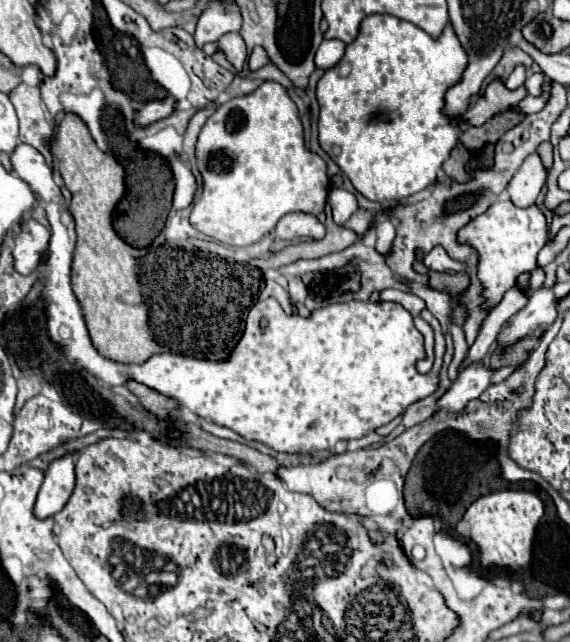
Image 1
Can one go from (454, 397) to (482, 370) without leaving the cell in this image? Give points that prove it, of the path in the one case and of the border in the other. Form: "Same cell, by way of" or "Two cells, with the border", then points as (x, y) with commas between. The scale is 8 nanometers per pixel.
Same cell, by way of (471, 375)

